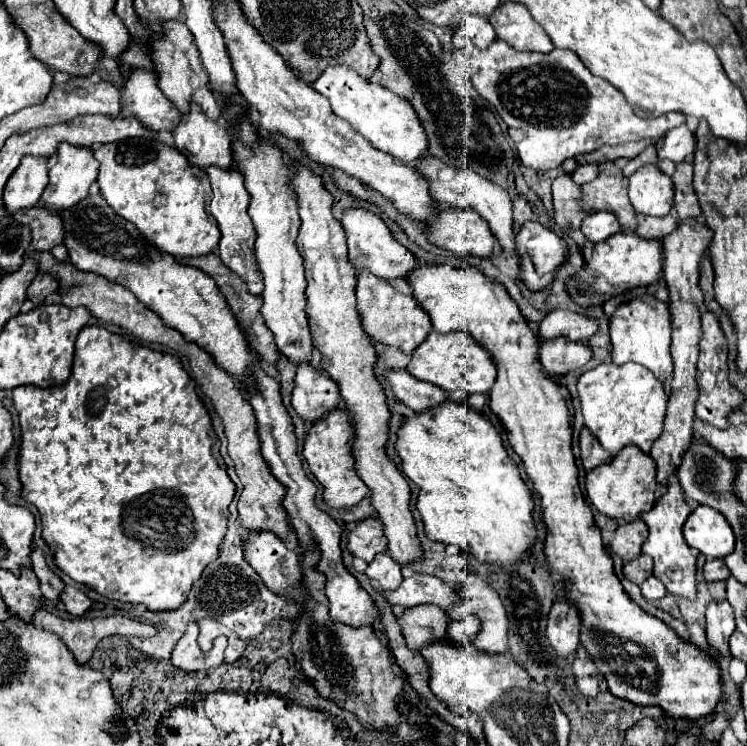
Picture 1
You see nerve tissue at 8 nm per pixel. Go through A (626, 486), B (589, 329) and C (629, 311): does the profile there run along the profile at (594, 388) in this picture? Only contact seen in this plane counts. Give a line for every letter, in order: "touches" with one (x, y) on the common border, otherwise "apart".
A: touches (631, 444)
B: apart
C: touches (641, 365)

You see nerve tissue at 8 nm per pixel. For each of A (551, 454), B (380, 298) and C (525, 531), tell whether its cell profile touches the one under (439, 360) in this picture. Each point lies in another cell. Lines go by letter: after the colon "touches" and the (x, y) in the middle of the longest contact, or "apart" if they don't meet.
A: touches (479, 345)
B: touches (422, 341)
C: touches (425, 381)

